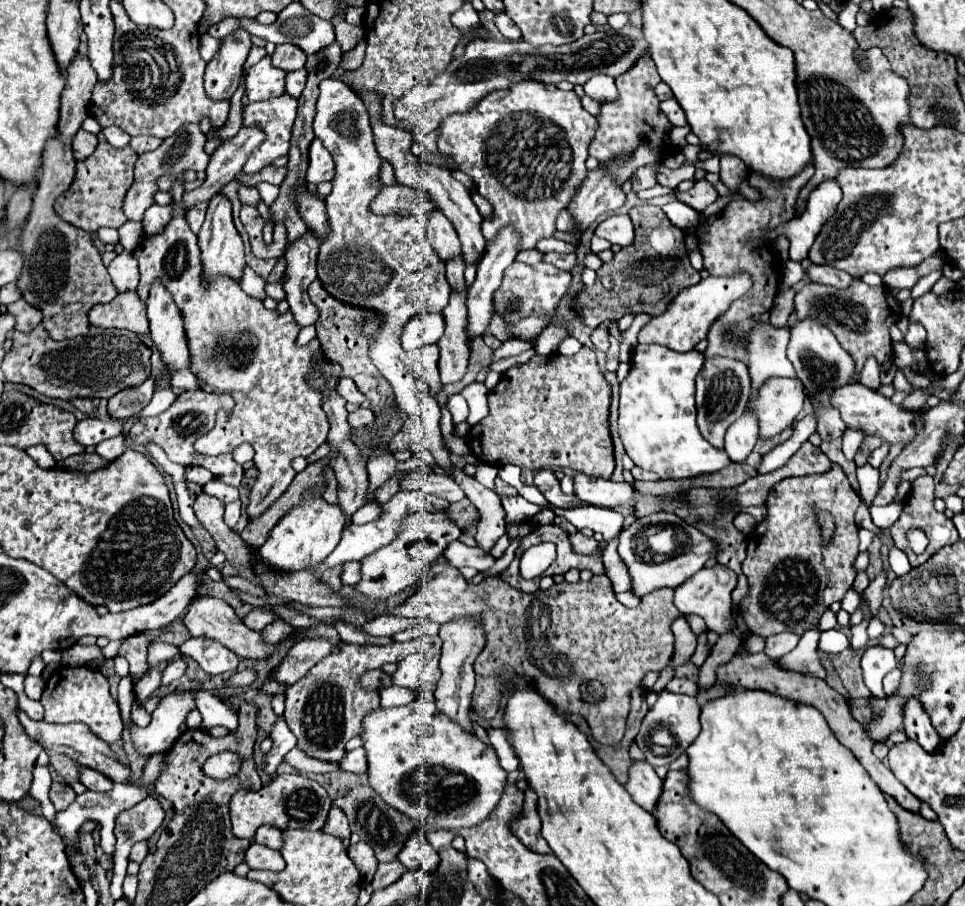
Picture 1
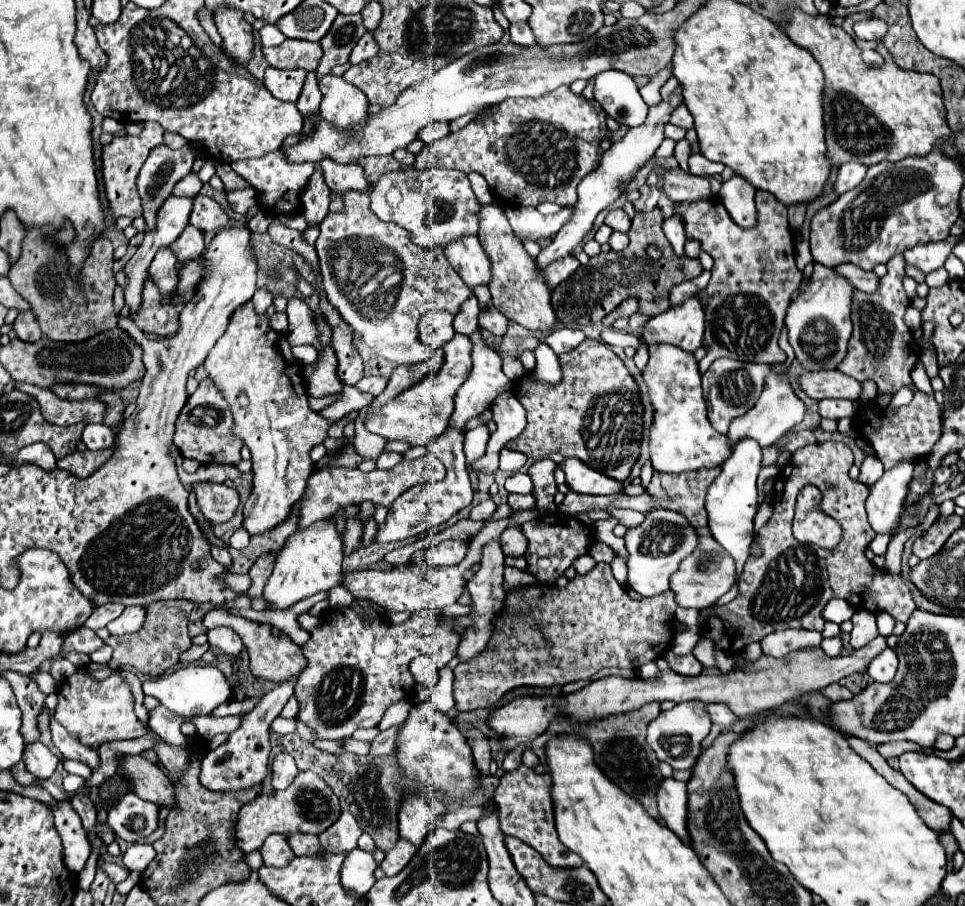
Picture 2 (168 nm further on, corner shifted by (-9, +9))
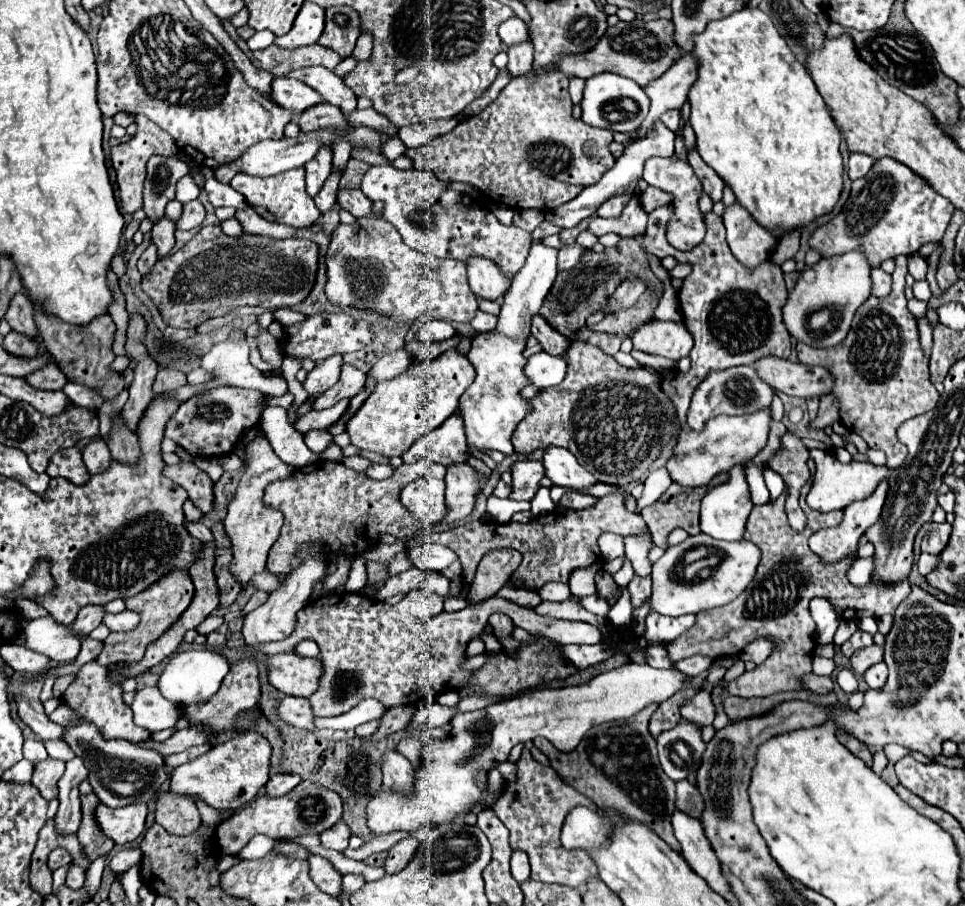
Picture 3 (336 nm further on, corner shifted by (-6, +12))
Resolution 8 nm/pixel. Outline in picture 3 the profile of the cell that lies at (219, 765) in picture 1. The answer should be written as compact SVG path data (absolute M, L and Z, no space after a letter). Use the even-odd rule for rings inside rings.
M245 731L225 743L215 745L205 755L179 765L171 773L171 791L185 797L201 797L215 809L239 809L247 805L269 779L271 743L257 731Z

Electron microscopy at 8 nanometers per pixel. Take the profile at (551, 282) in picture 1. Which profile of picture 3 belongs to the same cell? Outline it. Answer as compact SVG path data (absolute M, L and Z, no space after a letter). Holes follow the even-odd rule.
M577 243L563 247L563 249L559 251L559 271L573 269L573 265L577 265L581 253L583 253L583 247L579 247Z

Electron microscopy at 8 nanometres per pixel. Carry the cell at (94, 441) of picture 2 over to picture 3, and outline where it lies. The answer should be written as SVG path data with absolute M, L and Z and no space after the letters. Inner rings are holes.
M97 437L93 441L89 441L83 449L83 461L87 465L87 471L93 475L93 473L99 473L103 471L109 461L111 461L111 455L109 455L109 449L107 449L107 443L103 441L103 437Z

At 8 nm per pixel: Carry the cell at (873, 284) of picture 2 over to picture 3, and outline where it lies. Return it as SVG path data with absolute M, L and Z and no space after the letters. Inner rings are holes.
M871 269L871 281L873 281L873 287L871 287L871 293L877 295L877 297L885 297L891 289L891 275L885 273L883 269Z

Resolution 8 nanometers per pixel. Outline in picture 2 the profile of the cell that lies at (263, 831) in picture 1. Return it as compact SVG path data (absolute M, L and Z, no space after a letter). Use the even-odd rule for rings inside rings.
M292 834L288 838L288 844L292 846L296 856L318 856L320 854L318 836L312 836L312 834Z

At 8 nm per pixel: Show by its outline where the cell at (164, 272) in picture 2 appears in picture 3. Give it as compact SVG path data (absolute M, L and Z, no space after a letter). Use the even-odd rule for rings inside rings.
M167 217L157 221L157 225L153 225L151 235L153 235L153 243L157 245L157 257L159 259L163 259L163 257L167 257L171 253L171 249L175 245L173 231L175 231L175 225Z

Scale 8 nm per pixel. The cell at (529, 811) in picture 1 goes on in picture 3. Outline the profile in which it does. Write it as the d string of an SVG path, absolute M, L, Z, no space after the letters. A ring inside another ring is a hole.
M523 749L519 761L515 763L517 767L517 779L515 781L509 781L505 783L503 787L503 793L501 797L497 799L497 803L493 805L493 811L497 813L497 817L503 821L503 825L511 831L511 847L513 849L521 849L529 855L529 861L531 861L531 879L533 881L541 881L541 883L559 883L559 885L567 885L567 887L579 887L579 885L585 885L591 877L597 877L597 867L593 865L593 859L577 849L577 851L567 851L561 841L559 841L559 833L561 833L561 825L563 825L563 819L565 815L569 813L569 809L573 809L575 805L589 805L589 807L595 807L591 805L591 799L587 799L585 795L577 793L575 789L569 789L569 785L565 785L555 773L551 767L543 767L539 765L529 749Z

